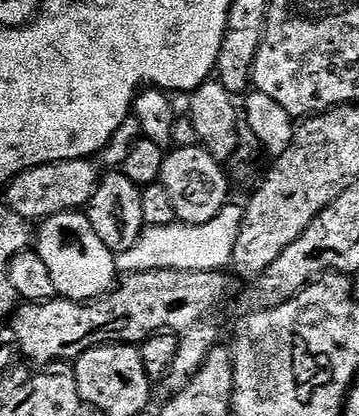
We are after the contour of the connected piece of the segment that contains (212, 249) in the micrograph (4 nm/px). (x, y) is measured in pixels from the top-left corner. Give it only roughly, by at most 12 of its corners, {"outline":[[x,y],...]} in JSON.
{"outline":[[244,207],[202,225],[145,227],[116,270],[227,268]]}

